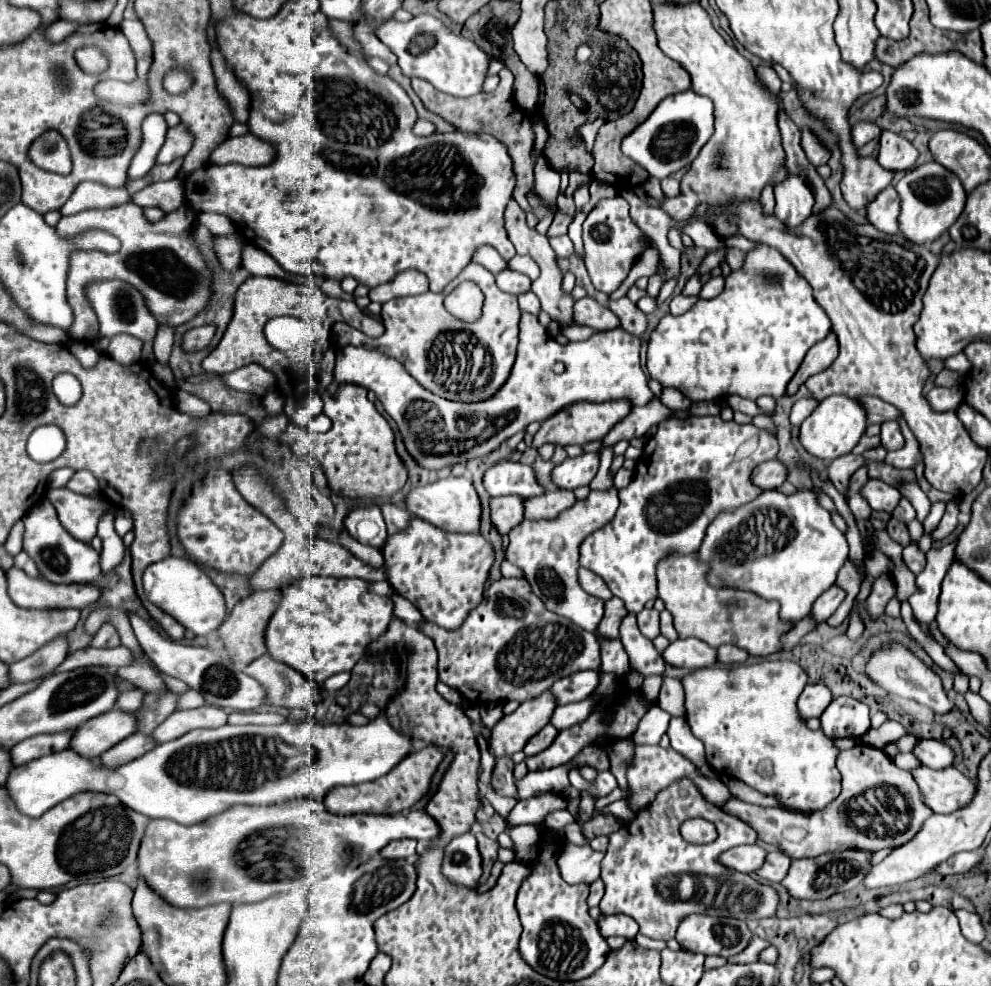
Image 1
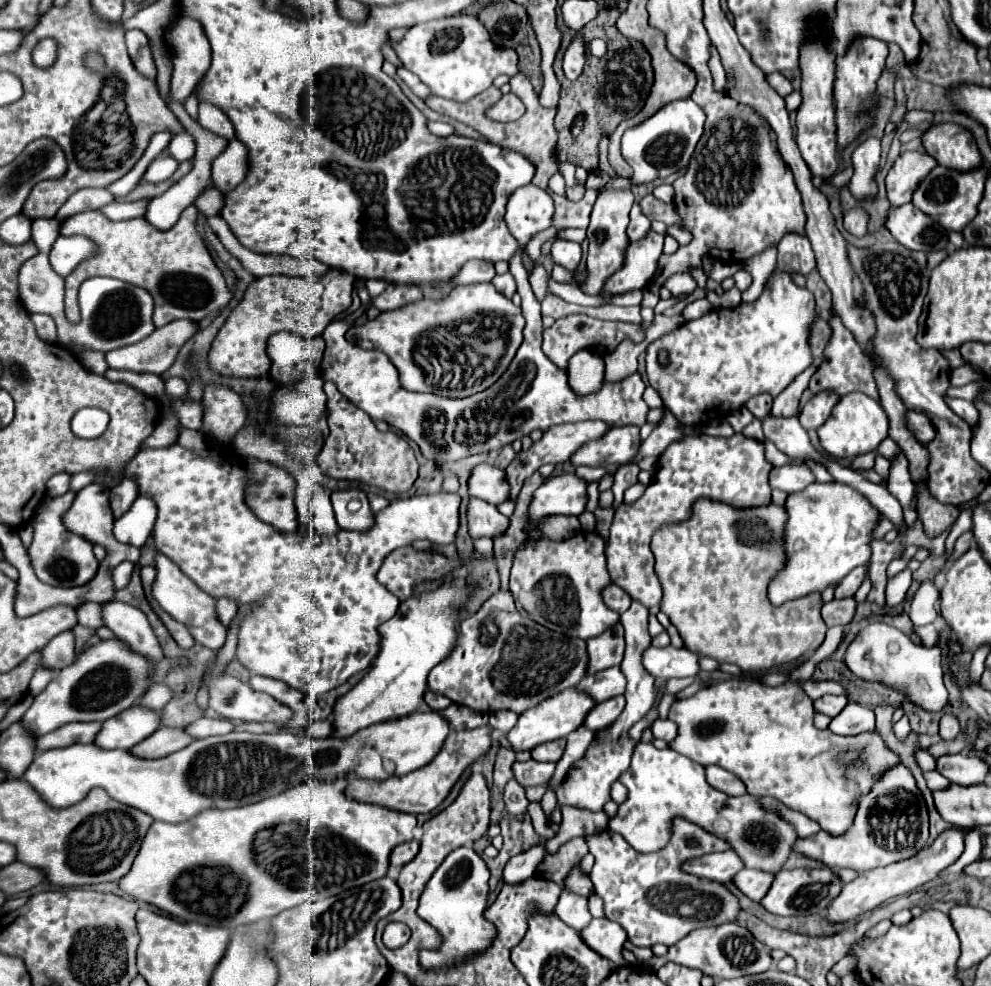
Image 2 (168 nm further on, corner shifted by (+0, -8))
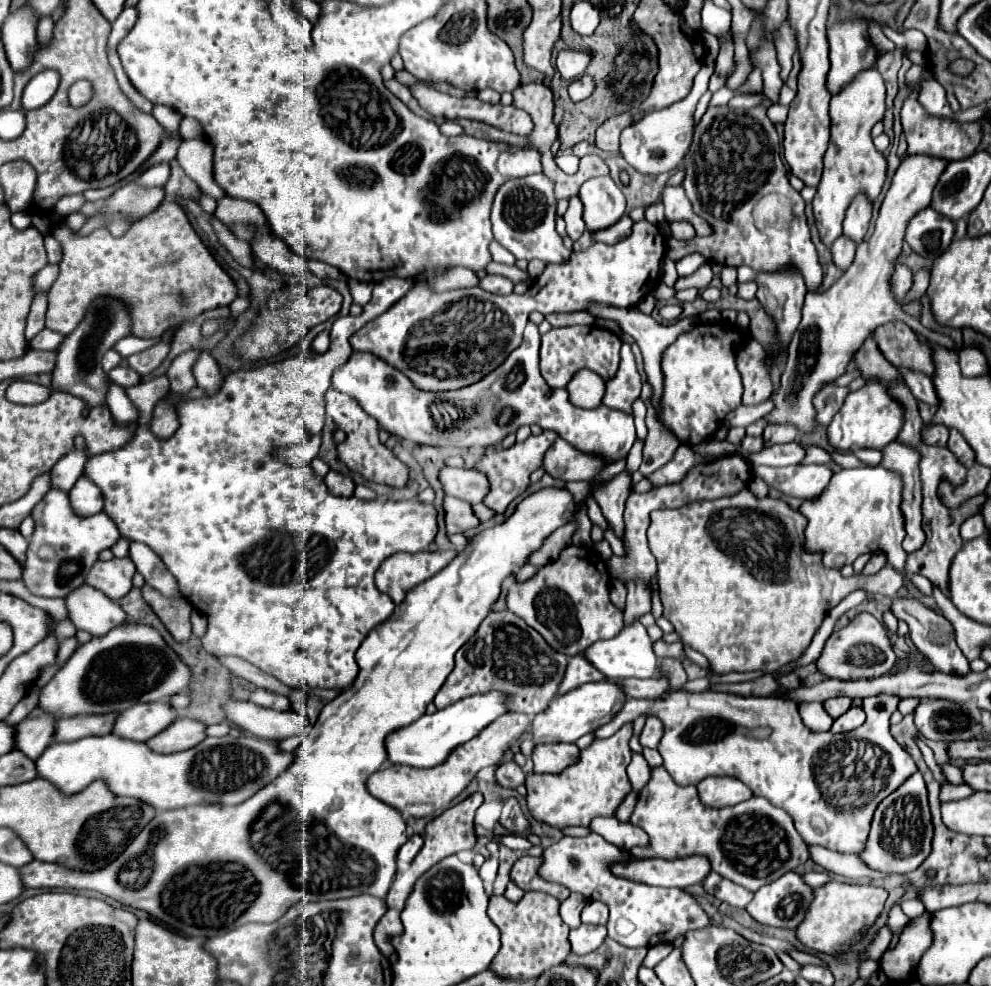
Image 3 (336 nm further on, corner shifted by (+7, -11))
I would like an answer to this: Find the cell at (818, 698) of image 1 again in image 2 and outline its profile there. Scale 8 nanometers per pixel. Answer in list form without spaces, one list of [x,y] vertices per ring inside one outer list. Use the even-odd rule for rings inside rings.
[[[824,695],[818,701],[814,701],[814,709],[828,715],[828,717],[836,717],[844,707],[848,705],[848,697],[838,697],[838,695]]]

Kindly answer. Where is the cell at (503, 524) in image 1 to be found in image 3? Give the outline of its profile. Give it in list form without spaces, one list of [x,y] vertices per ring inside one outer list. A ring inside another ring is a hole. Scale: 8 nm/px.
[[[453,496],[445,498],[445,522],[447,522],[447,534],[463,534],[467,530],[473,530],[481,524],[477,514],[473,512],[471,504],[465,500],[457,500]]]

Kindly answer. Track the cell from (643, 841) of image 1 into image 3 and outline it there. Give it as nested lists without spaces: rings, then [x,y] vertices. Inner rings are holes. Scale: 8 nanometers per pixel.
[[[591,832],[583,838],[563,836],[553,846],[543,852],[541,876],[553,882],[567,886],[571,892],[583,894],[587,900],[599,900],[609,908],[609,938],[629,948],[649,948],[663,942],[673,942],[689,930],[709,926],[709,916],[701,904],[681,888],[655,888],[641,884],[629,878],[615,876],[611,868],[615,864],[629,864],[633,856],[615,844],[607,842],[603,836]],[[571,858],[577,858],[577,866],[571,864]]]

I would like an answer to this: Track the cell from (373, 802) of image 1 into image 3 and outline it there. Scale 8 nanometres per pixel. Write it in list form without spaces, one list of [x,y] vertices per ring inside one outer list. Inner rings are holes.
[[[507,712],[499,716],[495,722],[491,722],[487,728],[479,732],[479,736],[471,738],[469,742],[457,746],[449,758],[433,768],[409,768],[409,766],[381,766],[377,772],[373,772],[367,778],[367,790],[377,796],[377,800],[397,808],[399,812],[407,812],[409,816],[421,818],[421,816],[431,816],[437,810],[445,808],[457,794],[463,792],[463,788],[475,778],[475,774],[485,768],[485,766],[495,766],[503,752],[515,742],[525,730],[529,730],[531,718],[525,714],[517,712]]]

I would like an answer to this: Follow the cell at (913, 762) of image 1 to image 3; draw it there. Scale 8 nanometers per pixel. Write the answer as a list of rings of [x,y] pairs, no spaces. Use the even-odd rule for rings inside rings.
[[[941,782],[941,802],[943,800],[959,800],[959,798],[965,798],[965,796],[969,796],[973,790],[971,788],[967,788],[965,784],[959,784],[959,786],[955,786],[955,784],[951,784],[951,782]]]

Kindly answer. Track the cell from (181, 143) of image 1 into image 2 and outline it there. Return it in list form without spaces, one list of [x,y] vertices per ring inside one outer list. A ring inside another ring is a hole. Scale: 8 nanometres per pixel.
[[[162,153],[162,155],[158,155],[158,157],[150,163],[150,167],[146,169],[142,181],[146,181],[146,183],[166,181],[166,179],[176,171],[176,167],[178,167],[178,161],[172,159],[168,153]]]

